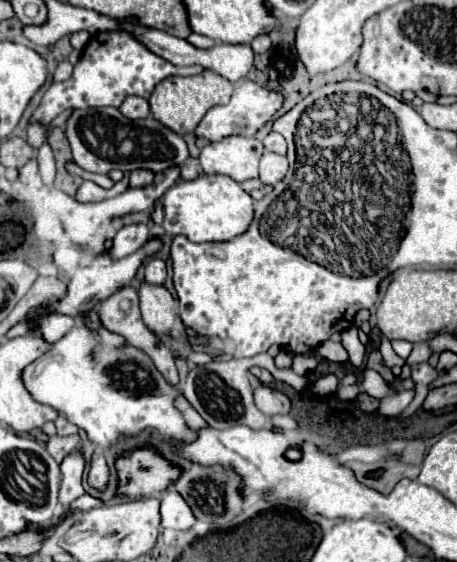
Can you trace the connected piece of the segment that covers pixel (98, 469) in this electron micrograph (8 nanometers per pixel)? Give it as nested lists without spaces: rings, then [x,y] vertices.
[[[102,452],[94,454],[92,458],[92,466],[90,466],[90,478],[88,482],[96,488],[104,488],[106,486],[106,480],[108,480],[108,466],[106,466],[106,460],[102,456]]]

